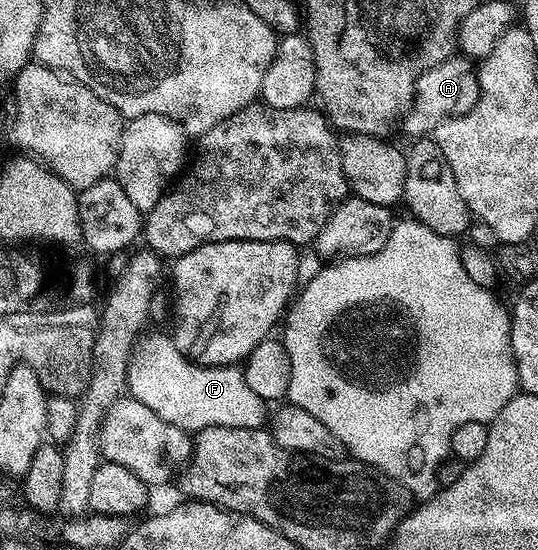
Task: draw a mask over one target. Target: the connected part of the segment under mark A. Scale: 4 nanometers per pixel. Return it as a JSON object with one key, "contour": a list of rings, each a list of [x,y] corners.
{"contour":[[[452,54],[415,79],[413,106],[407,108],[401,123],[411,138],[430,137],[442,120],[449,116],[462,116],[475,104],[478,96],[479,73],[476,65],[462,54]]]}

